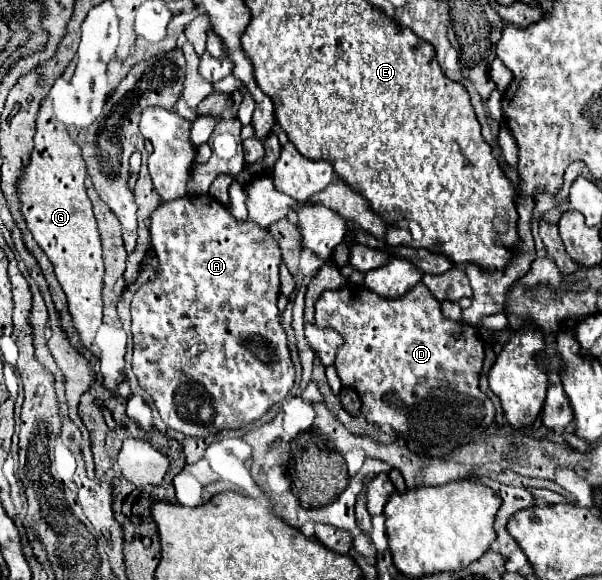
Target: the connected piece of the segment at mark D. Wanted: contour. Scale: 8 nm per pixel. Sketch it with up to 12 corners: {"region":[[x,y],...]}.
{"region":[[423,284],[323,292],[361,414],[447,456],[493,424],[479,330]]}

